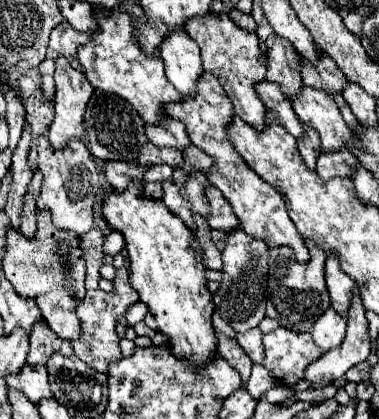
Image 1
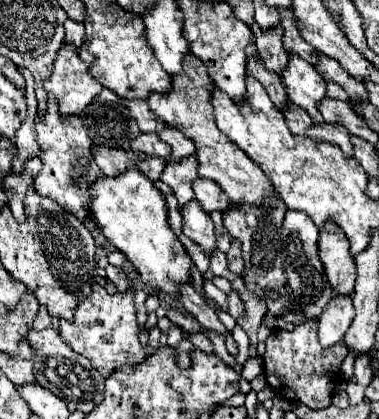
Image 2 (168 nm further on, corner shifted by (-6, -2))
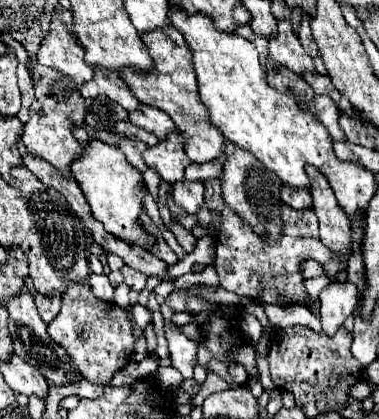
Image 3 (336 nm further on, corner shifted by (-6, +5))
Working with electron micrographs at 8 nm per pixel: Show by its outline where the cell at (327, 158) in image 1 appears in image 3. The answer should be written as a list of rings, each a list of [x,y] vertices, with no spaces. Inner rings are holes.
[[[316,95],[308,103],[308,109],[324,123],[324,127],[328,129],[332,139],[336,139],[336,141],[344,139],[344,133],[342,133],[342,129],[338,125],[338,107],[328,95]]]

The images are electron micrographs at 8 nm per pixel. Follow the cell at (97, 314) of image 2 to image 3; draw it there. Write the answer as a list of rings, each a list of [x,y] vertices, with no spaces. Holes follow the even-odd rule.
[[[82,283],[70,285],[70,289],[66,289],[62,295],[62,309],[48,323],[48,335],[54,343],[66,349],[74,371],[94,385],[106,385],[116,371],[126,367],[132,361],[132,351],[136,345],[132,323],[126,317],[126,311],[112,303],[98,301],[90,287]]]

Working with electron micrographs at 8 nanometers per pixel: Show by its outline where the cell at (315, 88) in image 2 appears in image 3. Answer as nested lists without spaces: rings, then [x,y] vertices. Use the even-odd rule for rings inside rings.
[[[278,19],[278,33],[276,33],[276,37],[270,39],[268,51],[270,51],[270,57],[274,59],[274,63],[284,65],[298,75],[302,75],[306,71],[314,73],[312,57],[306,55],[306,51],[302,49],[298,35],[294,33],[292,23],[288,19]]]

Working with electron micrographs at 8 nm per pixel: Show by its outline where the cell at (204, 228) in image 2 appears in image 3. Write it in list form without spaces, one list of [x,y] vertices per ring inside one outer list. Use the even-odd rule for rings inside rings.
[[[182,179],[178,185],[172,185],[172,197],[182,209],[186,209],[188,213],[196,213],[204,201],[204,187],[200,181]]]

